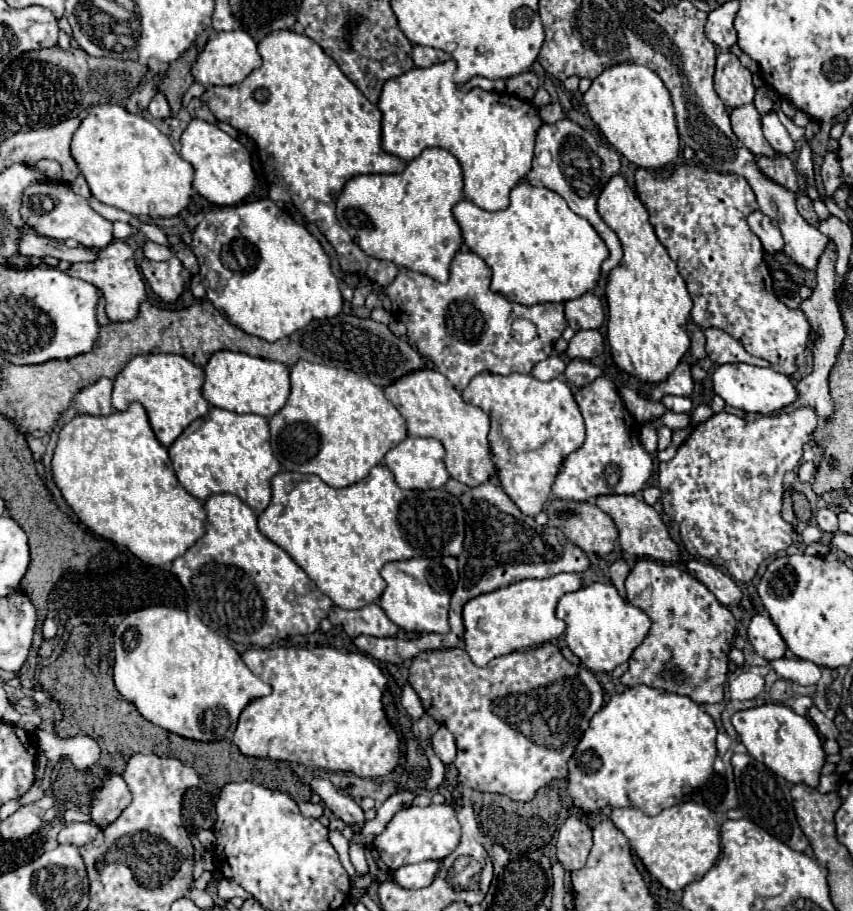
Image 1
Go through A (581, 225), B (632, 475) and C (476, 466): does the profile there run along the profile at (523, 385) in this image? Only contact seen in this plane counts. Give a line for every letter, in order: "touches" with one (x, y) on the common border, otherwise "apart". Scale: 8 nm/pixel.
A: apart
B: touches (577, 447)
C: touches (488, 430)

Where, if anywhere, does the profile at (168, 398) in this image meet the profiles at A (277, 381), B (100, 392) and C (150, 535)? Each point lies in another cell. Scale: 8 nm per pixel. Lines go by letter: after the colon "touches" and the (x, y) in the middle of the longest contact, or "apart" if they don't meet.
A: touches (201, 388)
B: touches (110, 395)
C: touches (147, 418)

